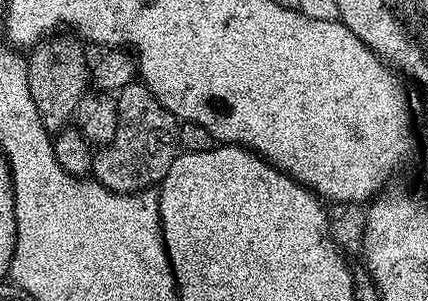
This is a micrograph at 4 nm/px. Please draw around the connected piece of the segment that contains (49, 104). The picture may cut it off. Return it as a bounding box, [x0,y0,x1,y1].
[27,37,90,136]

